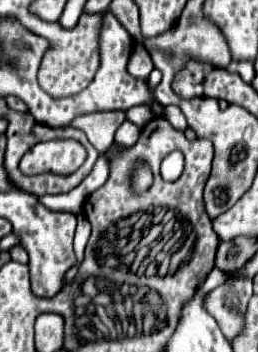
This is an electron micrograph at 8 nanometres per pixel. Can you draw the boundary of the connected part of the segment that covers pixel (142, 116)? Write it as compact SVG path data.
M135 106L135 108L129 108L127 112L125 112L125 116L127 116L127 120L129 122L133 122L133 124L137 124L139 128L143 128L153 116L151 116L151 112L147 112L147 108L143 106L143 108L139 108L139 106Z

